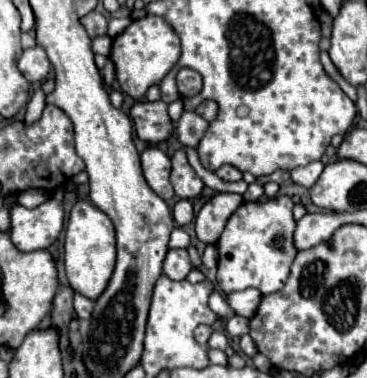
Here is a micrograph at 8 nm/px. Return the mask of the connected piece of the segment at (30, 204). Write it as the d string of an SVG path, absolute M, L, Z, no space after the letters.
M28 189L28 191L22 191L16 195L16 203L22 205L22 207L28 207L28 209L34 209L38 205L44 203L48 197L44 191L38 191L38 189Z

